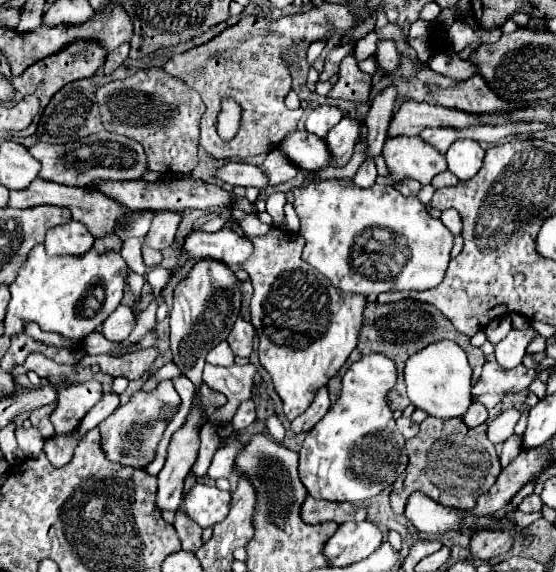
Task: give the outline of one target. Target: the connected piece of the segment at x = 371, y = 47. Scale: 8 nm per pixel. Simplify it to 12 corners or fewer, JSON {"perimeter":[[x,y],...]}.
{"perimeter":[[375,31],[355,46],[357,62],[374,55],[378,38]]}

